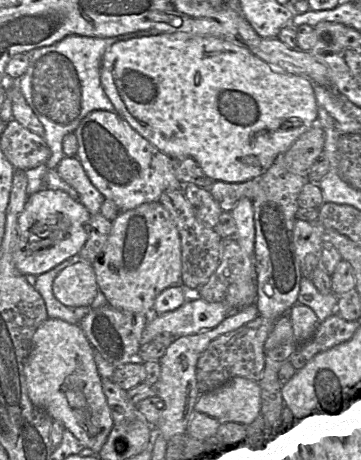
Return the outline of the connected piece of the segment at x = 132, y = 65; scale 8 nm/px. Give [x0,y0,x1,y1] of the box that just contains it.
[101,33,318,183]

